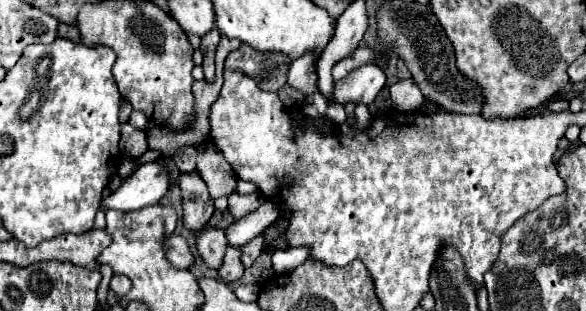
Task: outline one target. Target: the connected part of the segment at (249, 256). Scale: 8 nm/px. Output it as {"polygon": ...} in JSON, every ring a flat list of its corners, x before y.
{"polygon":[[257,236,255,240,243,244,241,248,241,260,243,260,243,266,251,266,255,262,255,258,261,254,263,250,263,236]]}

